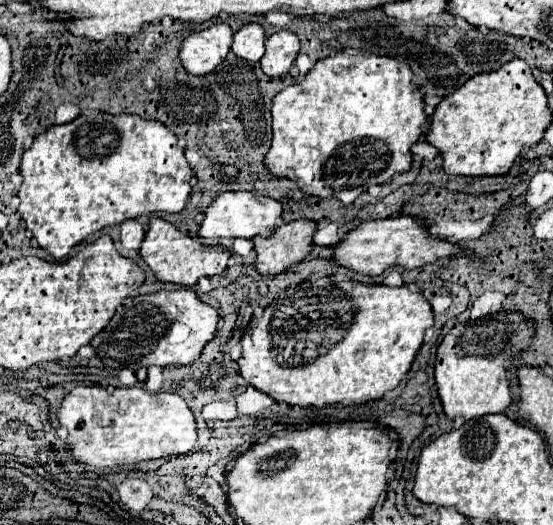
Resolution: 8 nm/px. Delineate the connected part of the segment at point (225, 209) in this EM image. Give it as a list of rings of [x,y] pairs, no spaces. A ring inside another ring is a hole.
[[[224,191],[220,193],[204,211],[204,221],[200,223],[200,237],[244,237],[270,235],[270,231],[280,225],[282,205],[270,197],[254,195],[250,191]]]

